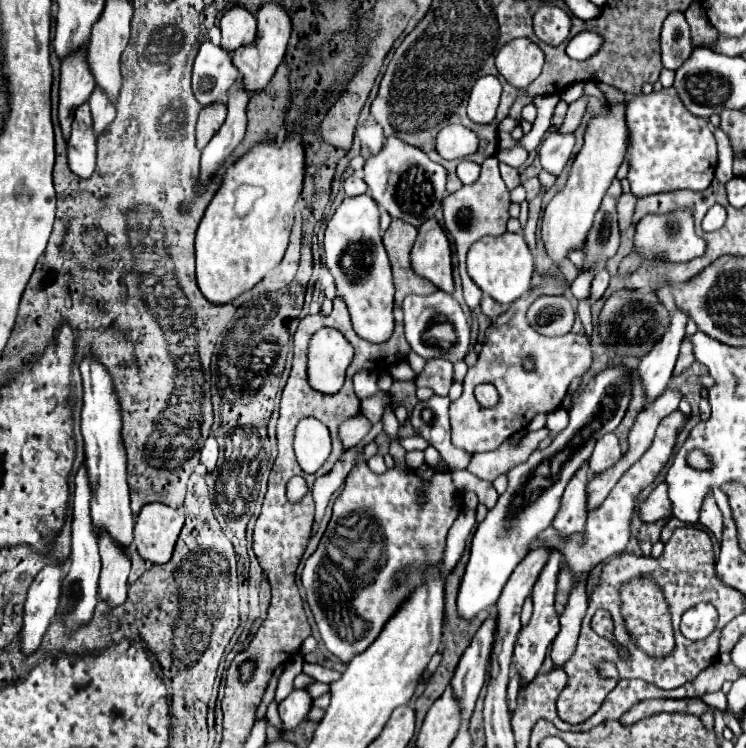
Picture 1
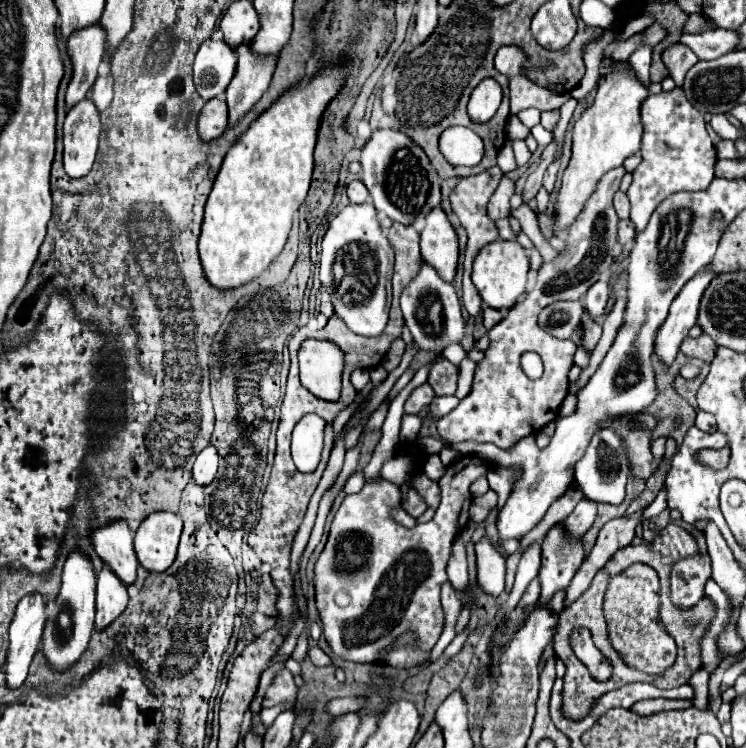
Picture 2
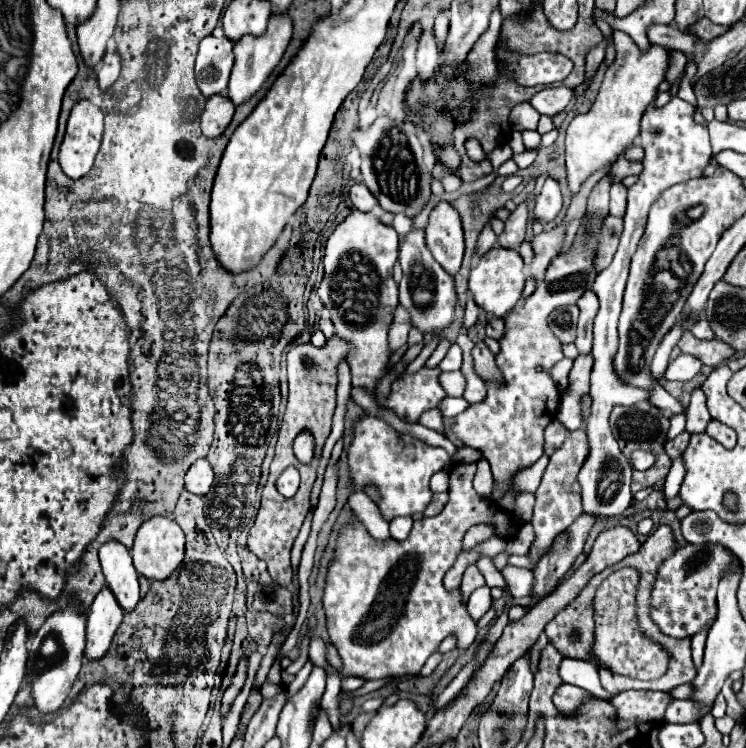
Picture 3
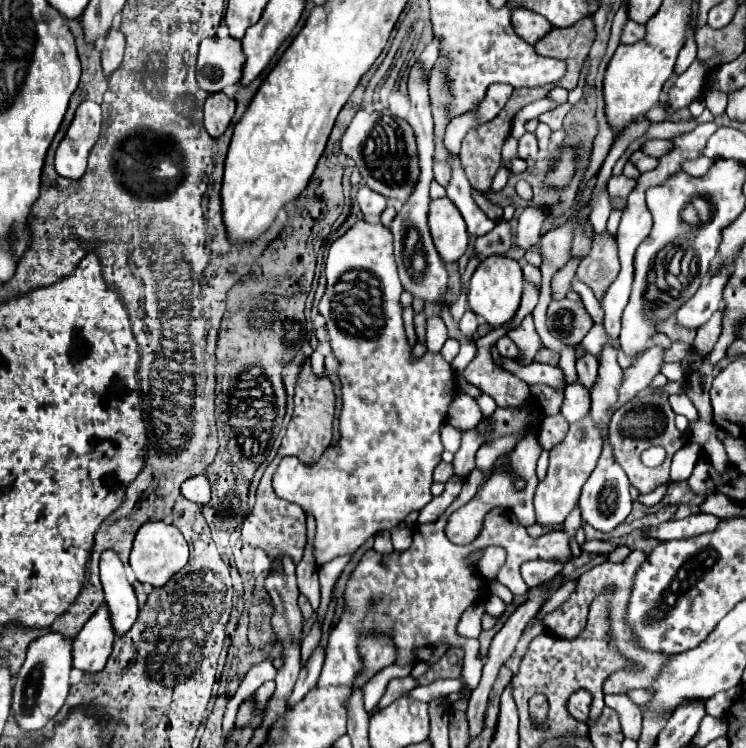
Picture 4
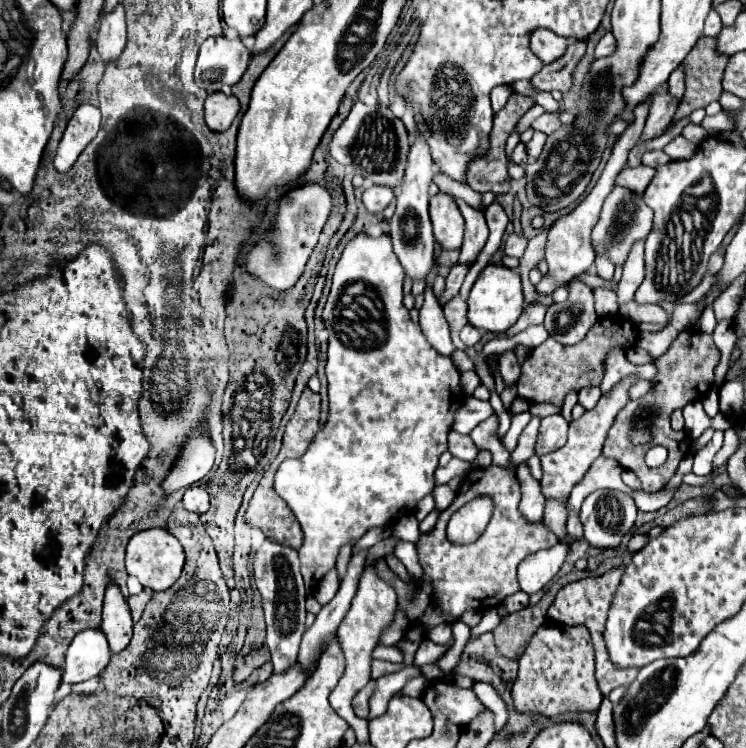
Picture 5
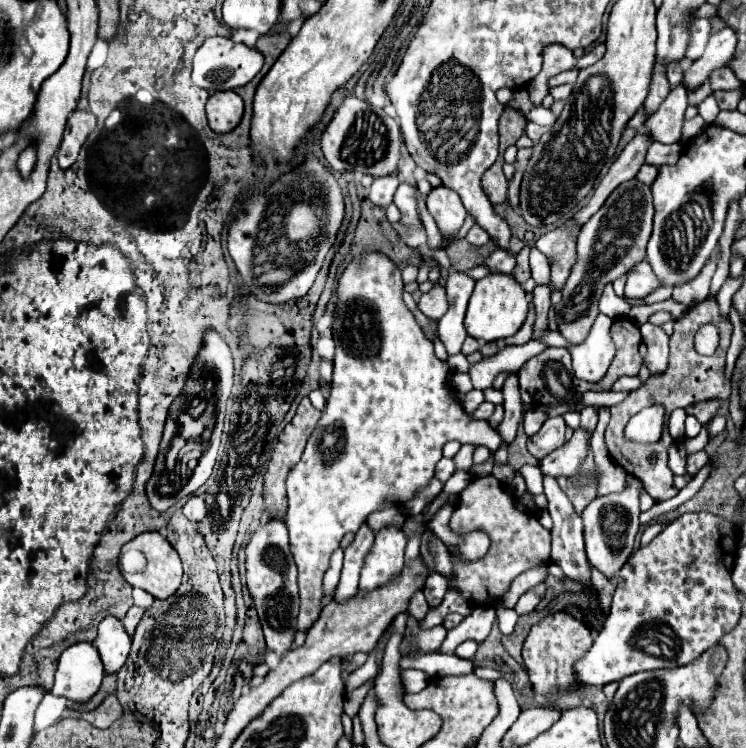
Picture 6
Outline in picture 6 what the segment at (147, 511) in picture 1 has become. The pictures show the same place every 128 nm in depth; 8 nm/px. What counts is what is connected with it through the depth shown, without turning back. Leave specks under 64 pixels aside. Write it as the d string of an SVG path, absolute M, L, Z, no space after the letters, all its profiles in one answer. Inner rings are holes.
M154 532L140 534L134 540L126 542L122 546L118 566L120 566L120 574L124 576L124 580L130 586L142 588L160 600L166 600L168 596L176 594L176 590L180 588L180 582L182 582L182 562L178 558L178 552L170 546L170 542L160 532L158 534L154 534Z

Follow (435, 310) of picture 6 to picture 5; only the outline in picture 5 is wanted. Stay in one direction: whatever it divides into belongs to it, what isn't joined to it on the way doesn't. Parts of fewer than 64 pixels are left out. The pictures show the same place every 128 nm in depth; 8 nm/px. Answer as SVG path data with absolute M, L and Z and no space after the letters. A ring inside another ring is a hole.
M456 264L456 266L450 268L450 274L446 276L446 288L444 288L442 296L438 298L438 302L440 302L442 308L444 308L454 296L458 296L458 290L460 290L460 286L462 286L462 282L464 282L464 276L466 276L466 272L464 272L464 268L460 268L460 264Z

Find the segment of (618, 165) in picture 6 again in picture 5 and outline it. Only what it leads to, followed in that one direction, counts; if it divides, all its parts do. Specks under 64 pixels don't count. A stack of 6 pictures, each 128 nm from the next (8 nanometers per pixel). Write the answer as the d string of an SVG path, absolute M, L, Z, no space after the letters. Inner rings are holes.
M668 92L654 94L654 100L650 102L650 116L646 120L640 142L648 142L648 140L662 136L668 130L676 108L678 108L678 100L672 100L672 96L668 96Z

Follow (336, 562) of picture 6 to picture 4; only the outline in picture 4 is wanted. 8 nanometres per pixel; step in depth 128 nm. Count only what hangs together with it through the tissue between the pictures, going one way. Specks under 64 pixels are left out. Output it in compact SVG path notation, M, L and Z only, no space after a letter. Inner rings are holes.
M317 619L311 628L310 633L301 642L301 664L304 665L308 661L308 658L312 655L312 652L319 644L321 639L322 629L320 622Z

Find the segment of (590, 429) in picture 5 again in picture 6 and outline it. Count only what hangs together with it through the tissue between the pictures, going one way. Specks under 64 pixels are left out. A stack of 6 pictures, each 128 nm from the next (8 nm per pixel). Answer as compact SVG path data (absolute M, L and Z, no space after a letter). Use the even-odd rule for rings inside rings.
M578 428L568 444L564 444L562 448L554 450L552 454L548 454L546 458L540 460L540 470L554 478L574 474L586 458L590 438L592 436L588 436L588 432L580 432L580 428Z

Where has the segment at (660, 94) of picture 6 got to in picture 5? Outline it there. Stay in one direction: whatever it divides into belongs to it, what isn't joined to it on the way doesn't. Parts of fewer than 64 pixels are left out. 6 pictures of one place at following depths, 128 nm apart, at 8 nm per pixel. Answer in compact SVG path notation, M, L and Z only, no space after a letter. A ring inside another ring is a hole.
M650 100L646 102L640 102L636 108L634 108L634 122L626 128L626 132L620 136L620 140L616 142L614 150L612 150L612 156L600 176L600 180L596 182L596 186L592 188L592 192L574 206L572 212L564 214L562 218L558 218L550 230L548 230L548 240L546 240L546 262L548 262L548 274L542 276L542 280L536 284L536 290L540 294L552 294L556 288L560 288L562 284L570 282L572 278L584 274L592 264L594 264L594 250L592 246L588 244L588 236L592 232L592 226L596 224L598 216L600 216L600 208L602 208L602 202L604 198L610 194L610 190L614 188L614 180L616 176L620 174L620 170L624 168L626 160L628 160L628 152L632 150L632 146L640 140L640 132L646 124L646 118L648 118L648 108L650 108Z

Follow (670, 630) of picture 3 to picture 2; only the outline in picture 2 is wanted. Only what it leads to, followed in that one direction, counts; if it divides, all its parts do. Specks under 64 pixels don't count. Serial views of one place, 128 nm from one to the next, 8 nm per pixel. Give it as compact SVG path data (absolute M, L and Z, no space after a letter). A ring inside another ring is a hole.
M694 554L694 556L688 556L688 558L682 558L678 560L674 566L672 566L672 572L670 572L670 598L672 598L672 604L676 608L692 608L698 604L698 600L704 596L704 586L710 578L710 556L708 554Z

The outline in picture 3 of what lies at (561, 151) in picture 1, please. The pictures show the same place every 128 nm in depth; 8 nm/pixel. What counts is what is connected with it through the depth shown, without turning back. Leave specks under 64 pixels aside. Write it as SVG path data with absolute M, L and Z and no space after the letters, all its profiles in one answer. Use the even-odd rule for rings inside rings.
M548 178L536 198L536 206L532 210L532 222L550 224L562 210L562 194L558 182Z

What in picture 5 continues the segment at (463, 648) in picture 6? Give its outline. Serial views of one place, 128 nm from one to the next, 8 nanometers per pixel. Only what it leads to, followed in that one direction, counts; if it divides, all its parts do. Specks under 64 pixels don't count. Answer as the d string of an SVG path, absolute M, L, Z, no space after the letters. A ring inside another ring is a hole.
M496 608L486 610L484 616L482 616L482 622L480 622L476 628L470 630L470 638L468 638L468 642L480 638L484 632L492 632L498 624L500 624L500 618L498 618L498 614L496 614Z

